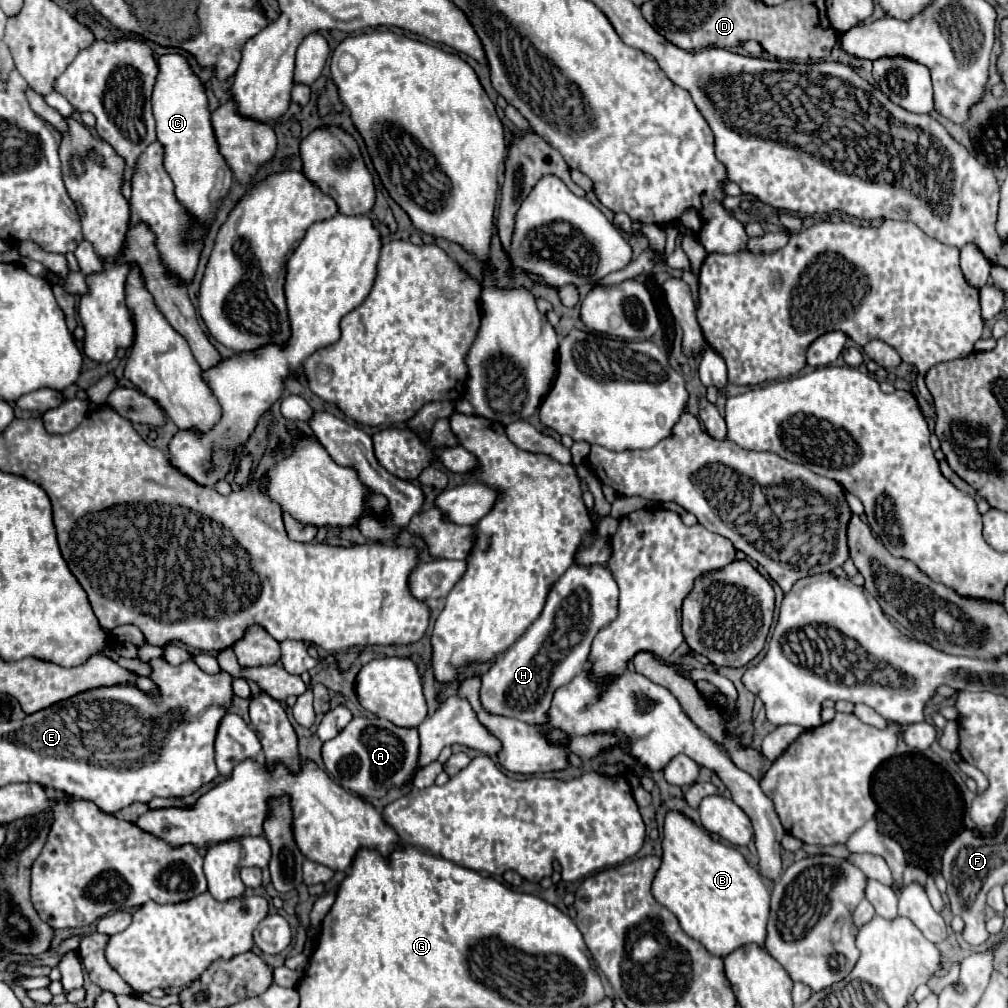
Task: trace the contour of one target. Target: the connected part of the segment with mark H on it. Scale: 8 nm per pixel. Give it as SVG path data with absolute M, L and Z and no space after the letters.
M571 565L553 585L541 617L481 675L479 703L491 715L547 725L553 693L567 685L589 657L593 637L617 617L619 589L609 569L601 565Z

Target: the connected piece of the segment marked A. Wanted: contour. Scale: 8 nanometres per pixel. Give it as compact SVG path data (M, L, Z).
M355 717L335 739L323 743L323 763L335 783L359 797L377 801L393 787L403 787L417 765L419 733L415 727L397 727L379 717Z

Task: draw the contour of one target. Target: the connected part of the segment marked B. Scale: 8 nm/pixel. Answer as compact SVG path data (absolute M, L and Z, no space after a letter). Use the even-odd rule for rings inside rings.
M677 811L667 813L663 835L663 863L653 881L657 903L667 907L679 919L681 929L715 957L727 957L749 943L765 947L771 895L761 875L749 867L743 855L713 841Z

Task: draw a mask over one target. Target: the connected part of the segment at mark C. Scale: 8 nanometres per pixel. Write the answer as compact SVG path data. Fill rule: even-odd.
M179 53L159 59L159 75L153 89L153 115L157 121L157 139L165 147L165 169L175 183L177 199L199 223L211 223L217 203L221 203L231 187L233 173L215 141L205 87Z

